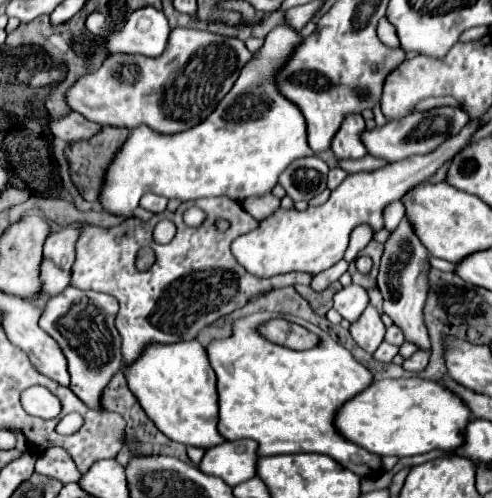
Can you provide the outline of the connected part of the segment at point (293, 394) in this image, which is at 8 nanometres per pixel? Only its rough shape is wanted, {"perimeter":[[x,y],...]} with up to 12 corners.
{"perimeter":[[240,317],[206,347],[220,435],[258,455],[322,453],[360,477],[382,459],[346,443],[336,409],[372,383],[320,337],[292,351]]}

